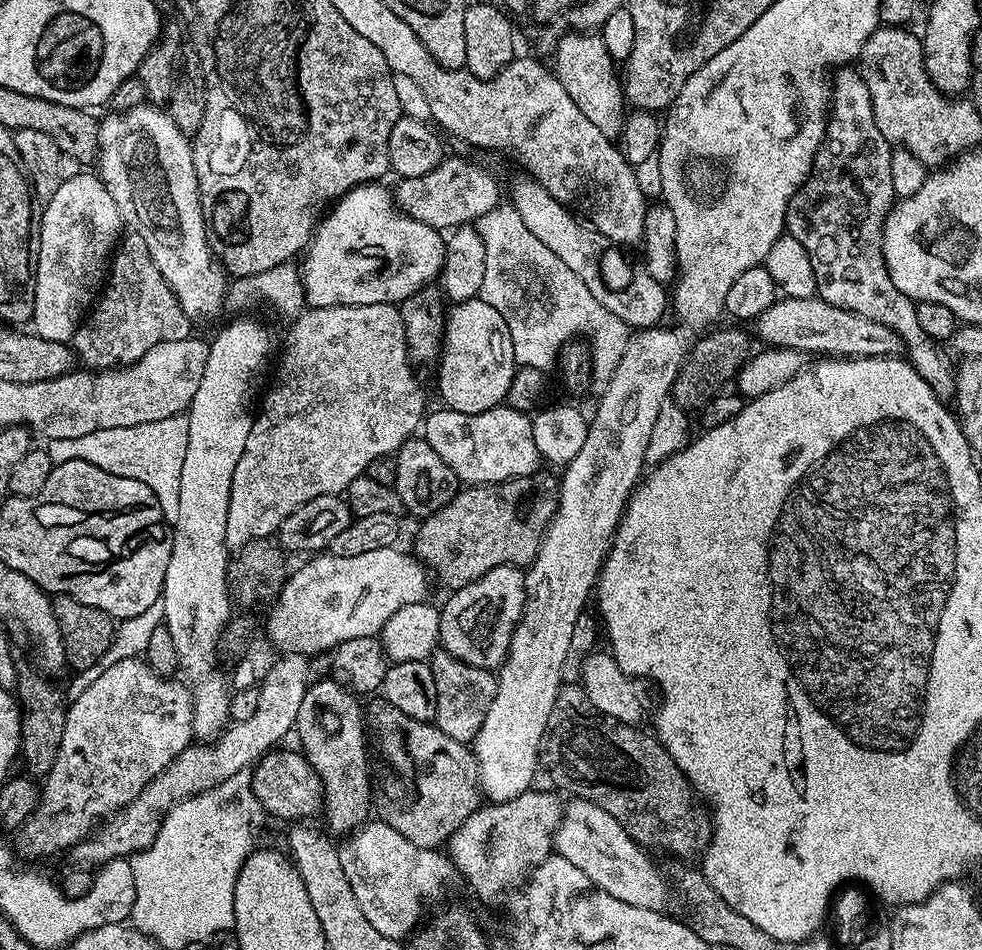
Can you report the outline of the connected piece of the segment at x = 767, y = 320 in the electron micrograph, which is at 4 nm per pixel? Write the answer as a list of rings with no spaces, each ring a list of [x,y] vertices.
[[[784,296],[758,316],[754,325],[763,343],[773,347],[796,348],[808,354],[820,352],[816,354],[859,358],[861,319],[861,315],[832,306],[819,296],[810,299]]]

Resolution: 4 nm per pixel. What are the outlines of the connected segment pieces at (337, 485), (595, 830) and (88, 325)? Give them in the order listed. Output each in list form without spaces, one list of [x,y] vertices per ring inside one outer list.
[[[339,304],[338,306],[330,306],[329,308],[308,308],[301,311],[299,315],[291,321],[292,324],[288,328],[288,337],[284,340],[284,353],[280,356],[280,365],[275,365],[274,376],[276,372],[276,381],[272,384],[272,389],[268,393],[265,391],[262,396],[262,403],[259,405],[258,411],[255,413],[252,429],[250,430],[250,438],[246,438],[246,450],[242,450],[242,458],[238,458],[238,466],[234,466],[234,478],[232,479],[232,485],[230,486],[230,510],[226,514],[226,542],[229,549],[243,550],[253,542],[260,542],[263,536],[268,536],[279,529],[280,524],[286,517],[289,516],[294,510],[298,510],[298,506],[302,506],[306,502],[310,502],[310,498],[318,498],[319,496],[339,496],[347,493],[350,482],[354,482],[358,477],[367,473],[370,462],[374,462],[375,459],[382,458],[383,456],[392,456],[395,452],[401,448],[407,440],[413,435],[412,432],[421,427],[422,417],[425,415],[426,407],[424,408],[424,396],[420,393],[420,384],[412,377],[414,372],[413,365],[408,362],[408,352],[404,348],[404,324],[400,321],[400,310],[396,304]]]
[[[575,798],[567,801],[563,809],[560,824],[556,827],[554,848],[559,855],[566,857],[582,874],[590,878],[596,887],[614,894],[614,898],[622,898],[622,902],[630,902],[634,906],[642,906],[646,910],[664,912],[670,896],[670,884],[665,873],[652,865],[645,849],[632,839],[628,829],[618,822],[602,806],[593,804],[591,800]]]
[[[129,231],[119,241],[106,272],[106,283],[70,344],[79,363],[80,360],[84,363],[81,365],[92,370],[107,370],[141,360],[162,342],[189,339],[193,335],[191,327],[176,295],[162,274],[158,274],[158,266],[154,266],[146,242],[142,242],[138,233]]]

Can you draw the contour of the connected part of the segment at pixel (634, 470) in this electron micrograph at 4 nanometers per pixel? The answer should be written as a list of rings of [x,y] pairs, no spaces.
[[[655,326],[637,331],[629,339],[618,366],[612,369],[612,377],[603,385],[601,392],[604,393],[600,396],[596,413],[591,413],[582,450],[570,457],[564,477],[559,477],[556,513],[552,515],[548,529],[544,531],[536,557],[526,568],[524,612],[520,615],[516,631],[512,633],[508,655],[498,669],[496,694],[488,703],[486,714],[476,729],[474,755],[480,771],[480,790],[489,801],[513,800],[533,787],[536,763],[539,760],[541,763],[542,760],[542,745],[546,740],[548,719],[556,705],[556,697],[562,692],[560,675],[567,651],[570,650],[575,622],[589,607],[590,597],[600,574],[600,565],[604,563],[610,541],[620,524],[621,516],[624,515],[624,505],[628,503],[628,497],[632,495],[645,471],[646,457],[653,443],[655,419],[658,418],[664,402],[669,399],[668,391],[671,388],[673,391],[681,375],[680,367],[683,366],[684,359],[687,356],[689,359],[690,356],[690,340],[688,344],[687,334],[680,328],[664,327]]]

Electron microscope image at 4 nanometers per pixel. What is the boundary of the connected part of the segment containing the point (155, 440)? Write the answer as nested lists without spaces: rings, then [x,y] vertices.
[[[181,414],[125,428],[103,428],[73,440],[48,440],[46,447],[53,465],[71,460],[85,460],[98,470],[106,470],[122,478],[146,482],[158,498],[164,518],[175,522],[178,518],[178,486],[182,478],[182,458],[186,458],[188,418]]]

